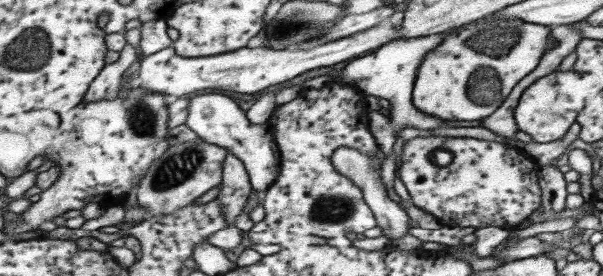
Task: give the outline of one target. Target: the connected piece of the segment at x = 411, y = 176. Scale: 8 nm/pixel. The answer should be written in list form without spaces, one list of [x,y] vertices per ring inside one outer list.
[[[418,135],[405,141],[400,160],[398,178],[405,186],[411,203],[435,217],[440,225],[474,228],[493,226],[510,230],[540,207],[539,163],[521,153],[519,149],[505,144],[472,137]]]

